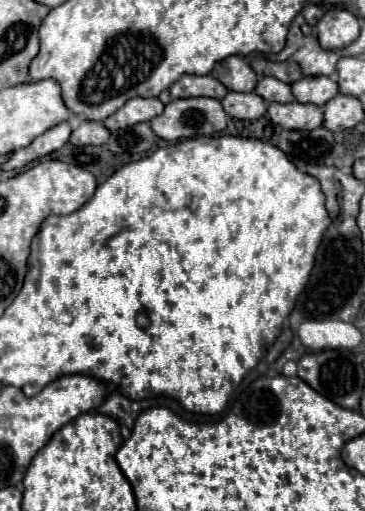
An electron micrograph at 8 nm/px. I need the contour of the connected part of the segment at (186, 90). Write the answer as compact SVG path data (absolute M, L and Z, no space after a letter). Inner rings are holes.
M183 74L171 88L171 98L191 98L191 96L211 96L221 100L229 90L211 74L197 76L197 74Z

